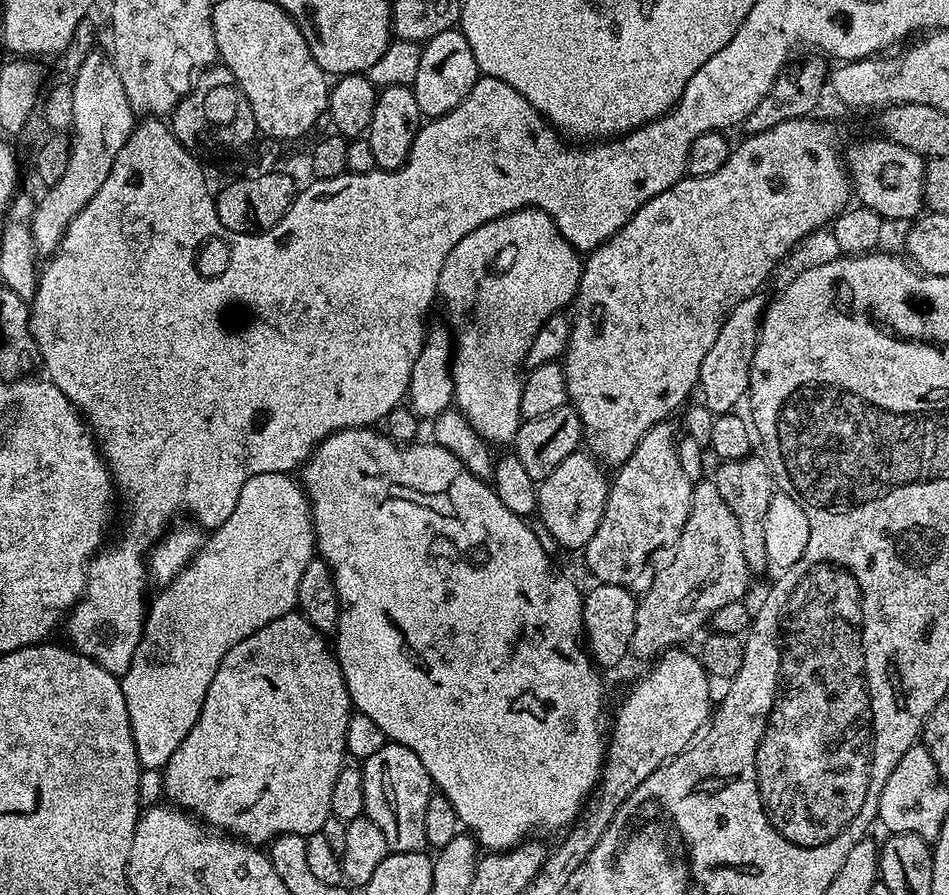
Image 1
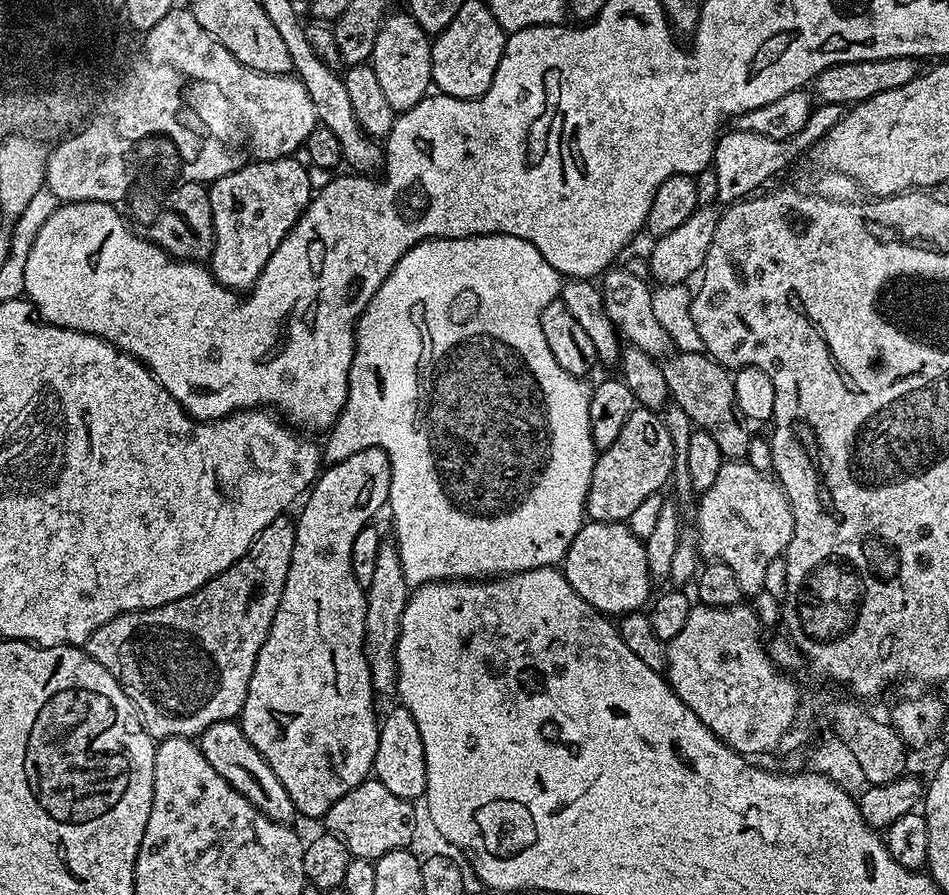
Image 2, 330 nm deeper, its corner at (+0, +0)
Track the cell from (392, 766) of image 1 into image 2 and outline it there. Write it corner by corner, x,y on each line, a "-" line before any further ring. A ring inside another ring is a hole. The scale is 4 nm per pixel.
369,778
361,782
353,792
347,792
322,817
322,824
333,836
344,843
352,857
358,860
377,861
388,852
411,845
416,832
416,812
409,801
390,794
382,782

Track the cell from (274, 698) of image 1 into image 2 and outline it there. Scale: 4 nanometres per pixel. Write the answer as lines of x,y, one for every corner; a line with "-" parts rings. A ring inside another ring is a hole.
367,448
358,454
350,454
337,464
325,467
317,475
316,483
312,485
303,501
304,509
300,516
295,517
296,537
294,538
294,554
290,558
290,570
286,574
286,586
282,586
282,598
278,602
278,610
274,614
274,622
270,626
270,634
266,634
266,642
262,650
258,650
258,662
254,662
254,674
250,678
250,690
246,694
246,702
241,710
238,723
240,729
250,738
250,746
266,758
270,770
278,774
278,782
286,786
286,794
290,794
290,802
294,802
297,813
303,816
316,816
322,818
347,792
353,792
358,785
369,779
372,772
374,754
378,750
378,734
380,726
378,723
378,712
376,716
376,704
372,701
374,691
371,682
371,672
367,666
366,654
363,652
364,627
366,626
367,598
365,589
354,578
354,570
350,562
350,550
354,546
354,538
358,538
358,530
362,530
369,523
368,520
381,507
388,502
388,491
390,490
390,458
381,448

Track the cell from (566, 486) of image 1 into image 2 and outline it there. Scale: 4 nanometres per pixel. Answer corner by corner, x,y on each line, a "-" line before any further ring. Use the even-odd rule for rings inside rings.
637,406
630,418
626,418
626,424
614,443
597,455
590,478
587,519
600,520
604,524
628,521
640,503
661,491
660,487
671,478
675,464
678,464
678,457
674,442
661,413

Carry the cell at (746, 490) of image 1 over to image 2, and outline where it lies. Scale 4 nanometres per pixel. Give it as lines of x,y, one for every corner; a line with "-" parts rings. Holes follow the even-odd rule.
677,351
675,355
669,355
667,357
669,360
666,362
664,360
662,364
669,397
688,415
688,419
692,421
699,431
708,432
712,435
714,442
718,442
718,450
722,450
722,454
729,461
743,461
747,454
747,448
750,446
754,436
751,431
748,432
747,427
749,425
746,423
744,416
741,415
739,406
736,405
733,373
704,352

